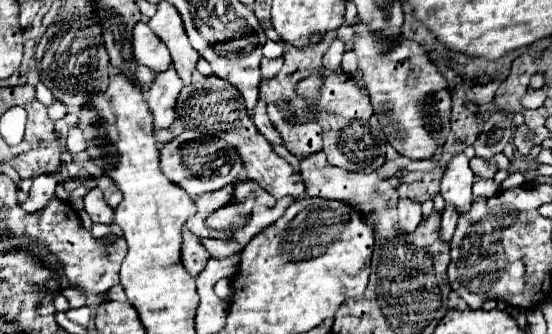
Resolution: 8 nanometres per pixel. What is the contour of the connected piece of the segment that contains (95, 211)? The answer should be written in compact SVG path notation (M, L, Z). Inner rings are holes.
M93 187L85 197L85 211L89 213L93 223L113 223L113 209L109 209L109 205L105 205L103 201L103 193L99 191L99 187Z

